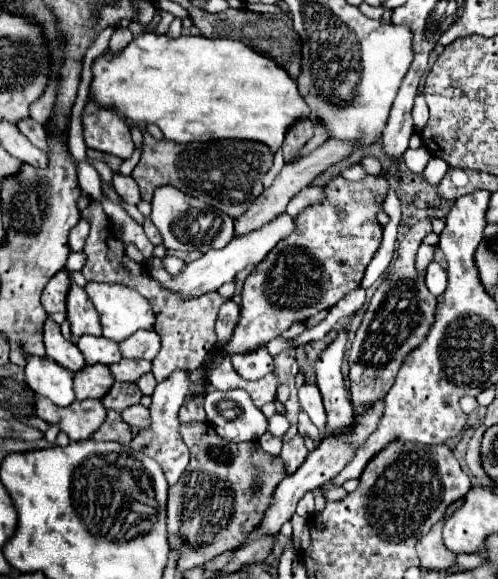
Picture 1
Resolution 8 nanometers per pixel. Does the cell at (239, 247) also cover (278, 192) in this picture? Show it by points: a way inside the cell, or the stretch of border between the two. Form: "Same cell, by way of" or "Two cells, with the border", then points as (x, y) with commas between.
Two cells, with the border (234, 237), (245, 236), (249, 235), (250, 232), (258, 231), (285, 213)

